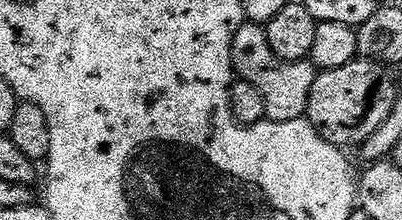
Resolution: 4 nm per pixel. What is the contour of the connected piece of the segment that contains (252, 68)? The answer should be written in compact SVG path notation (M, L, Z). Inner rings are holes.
M244 21L239 26L231 46L231 65L234 74L242 82L253 85L253 89L261 93L265 101L265 116L270 122L284 123L306 116L309 93L313 89L317 68L311 61L281 61L281 57L277 57L273 49L269 49L266 26L250 21Z

